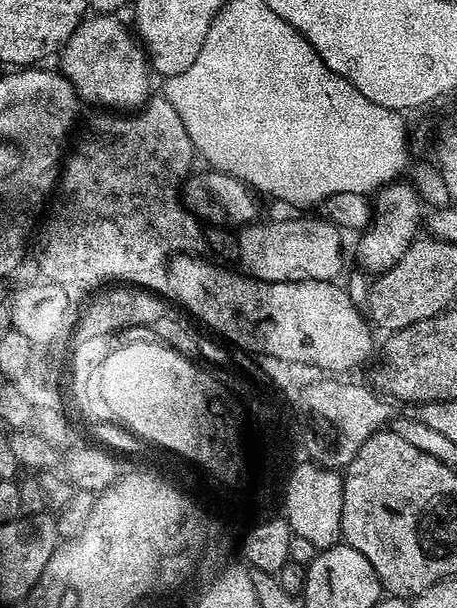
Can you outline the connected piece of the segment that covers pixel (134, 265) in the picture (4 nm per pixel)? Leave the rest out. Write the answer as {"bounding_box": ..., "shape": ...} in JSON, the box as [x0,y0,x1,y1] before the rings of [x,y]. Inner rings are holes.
{"bounding_box":[38,95,204,291],"shape":[[[164,95],[151,96],[150,100],[141,109],[133,111],[102,111],[99,117],[94,117],[90,121],[90,130],[86,133],[86,138],[79,143],[72,152],[65,158],[64,168],[60,173],[60,192],[57,194],[58,206],[54,209],[54,214],[46,221],[46,230],[42,233],[42,246],[38,249],[38,269],[43,273],[45,280],[52,285],[59,285],[68,291],[74,289],[90,289],[94,291],[103,283],[130,283],[141,273],[150,273],[154,268],[165,266],[170,258],[175,255],[194,255],[199,252],[202,241],[204,245],[203,226],[199,218],[195,217],[186,208],[181,196],[180,186],[191,176],[195,168],[196,148],[193,139],[188,133],[188,127],[184,127],[184,119],[180,119],[180,111],[168,103]]]}

